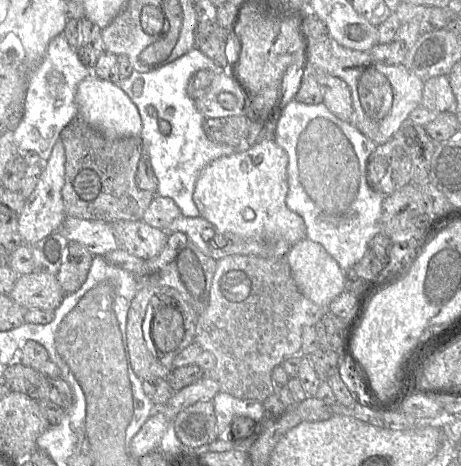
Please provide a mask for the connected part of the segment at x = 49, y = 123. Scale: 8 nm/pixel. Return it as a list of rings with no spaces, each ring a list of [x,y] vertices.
[[[62,33],[49,42],[42,61],[30,73],[23,118],[13,132],[13,140],[20,152],[34,151],[43,162],[48,160],[62,129],[78,116],[77,87],[91,73]]]

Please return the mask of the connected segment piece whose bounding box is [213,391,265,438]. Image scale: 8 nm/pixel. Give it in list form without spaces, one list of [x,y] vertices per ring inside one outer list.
[[[219,391],[214,399],[214,409],[217,420],[218,438],[233,438],[230,435],[230,425],[237,416],[246,416],[257,424],[265,420],[263,403],[252,399],[236,398],[226,392]]]

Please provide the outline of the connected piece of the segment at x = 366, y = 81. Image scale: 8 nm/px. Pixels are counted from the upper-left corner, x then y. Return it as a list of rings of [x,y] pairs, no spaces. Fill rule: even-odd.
[[[329,35],[322,40],[312,40],[309,65],[343,80],[349,86],[353,107],[350,123],[377,145],[392,139],[403,121],[421,105],[424,81],[404,64],[384,64],[369,52],[340,45]]]

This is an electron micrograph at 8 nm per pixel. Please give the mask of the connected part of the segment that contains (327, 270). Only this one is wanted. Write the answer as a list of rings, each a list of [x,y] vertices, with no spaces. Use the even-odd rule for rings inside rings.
[[[305,238],[292,245],[286,255],[292,277],[300,292],[309,300],[321,307],[329,304],[345,291],[345,272],[325,248]]]

